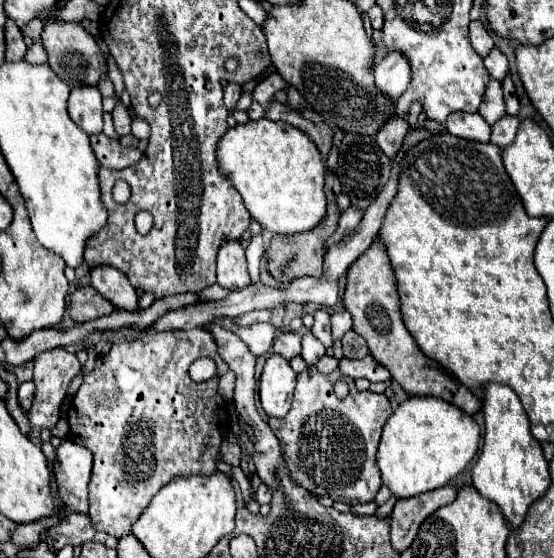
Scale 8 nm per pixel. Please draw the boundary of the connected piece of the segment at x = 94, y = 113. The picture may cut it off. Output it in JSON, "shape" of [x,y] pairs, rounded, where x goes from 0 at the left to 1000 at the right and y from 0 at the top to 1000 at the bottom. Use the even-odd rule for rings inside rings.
{"shape":[[[143,154],[128,161],[121,197],[128,215],[161,244],[182,240],[186,233],[186,194],[182,165],[175,154]]]}

